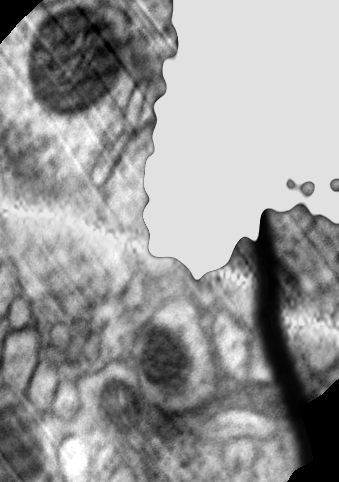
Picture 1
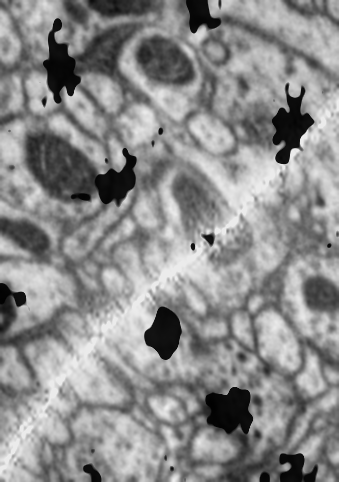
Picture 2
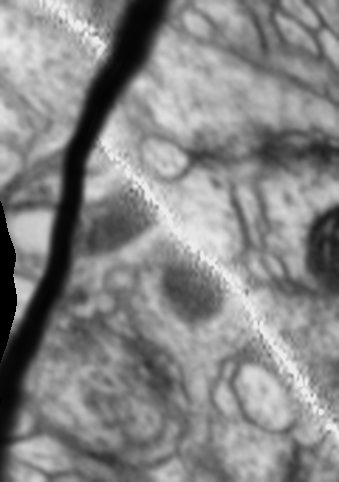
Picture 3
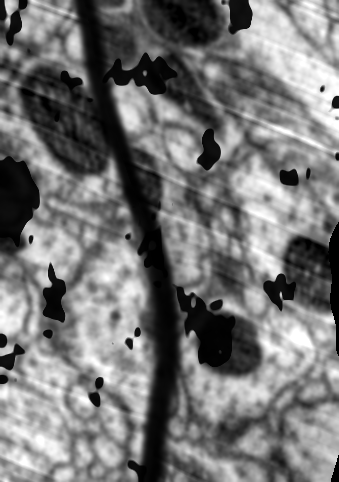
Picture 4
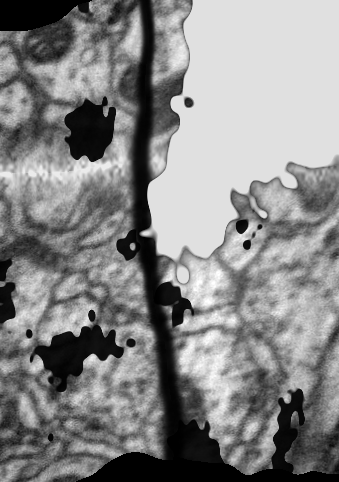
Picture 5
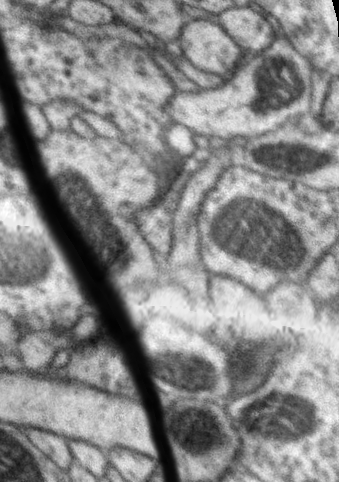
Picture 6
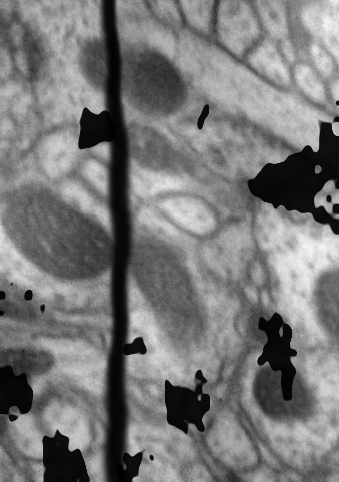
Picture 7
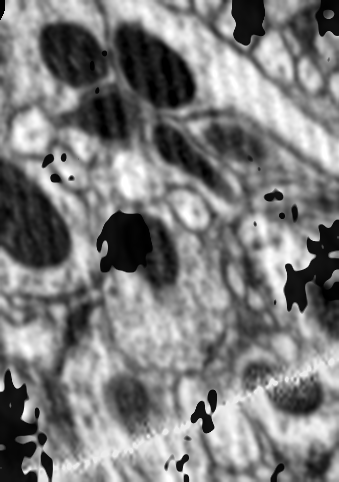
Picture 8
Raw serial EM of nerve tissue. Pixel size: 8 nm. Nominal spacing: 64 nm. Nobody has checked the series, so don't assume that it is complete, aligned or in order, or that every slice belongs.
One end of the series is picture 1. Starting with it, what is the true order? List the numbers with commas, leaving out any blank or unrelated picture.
1, 3, 5, 2, 6, 7, 4, 8

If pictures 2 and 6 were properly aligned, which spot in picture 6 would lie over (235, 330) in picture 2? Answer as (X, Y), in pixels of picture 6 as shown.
(39, 110)

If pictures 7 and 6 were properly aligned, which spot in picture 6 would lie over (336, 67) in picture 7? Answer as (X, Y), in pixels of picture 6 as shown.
(71, 481)

